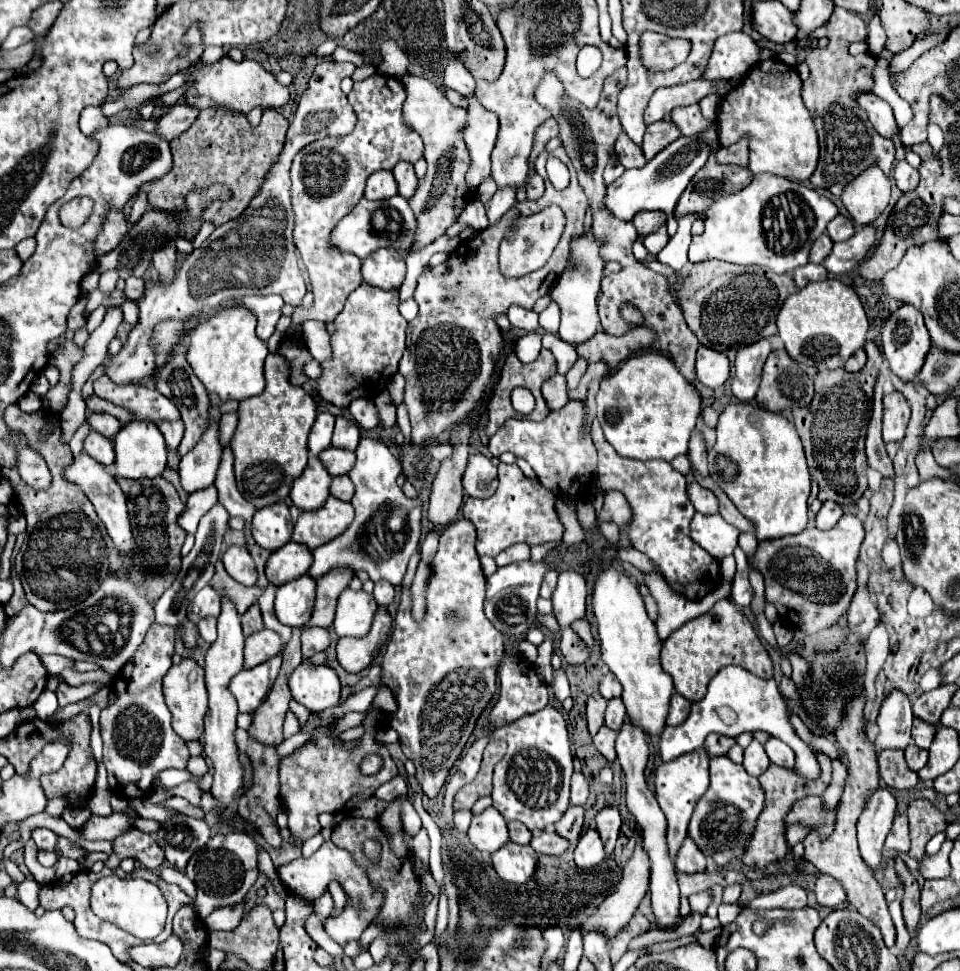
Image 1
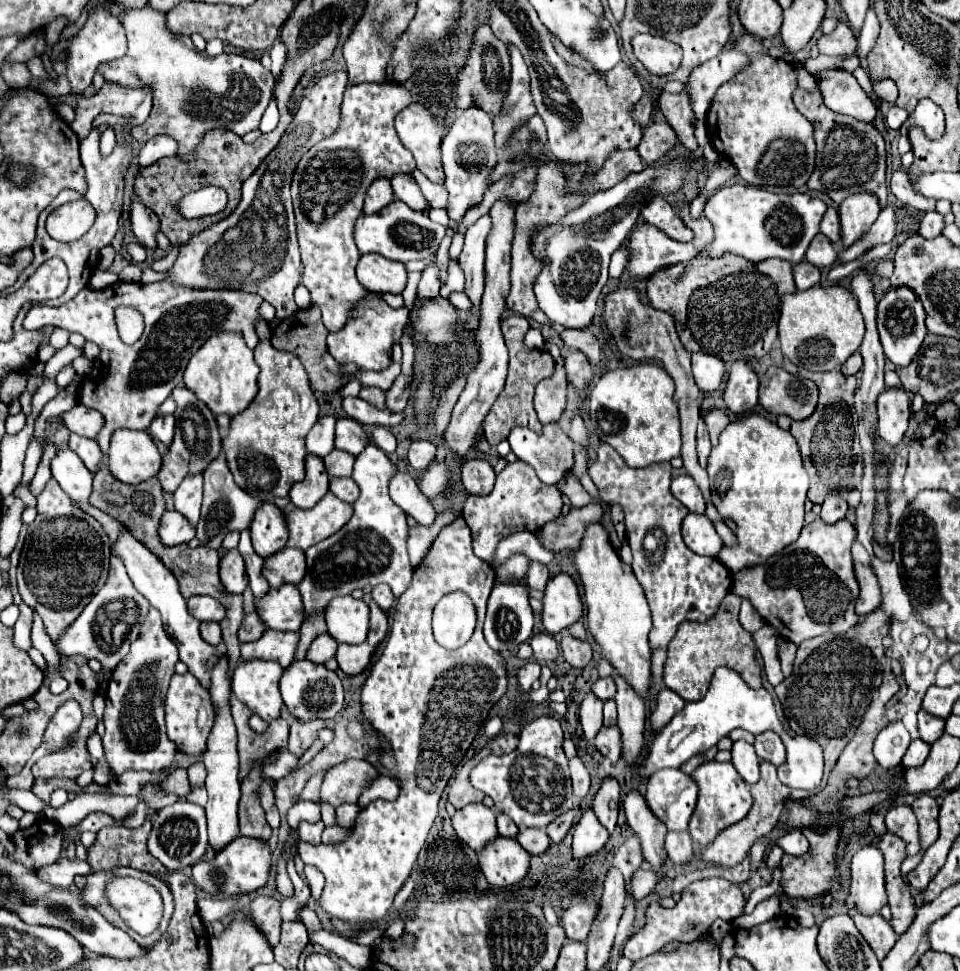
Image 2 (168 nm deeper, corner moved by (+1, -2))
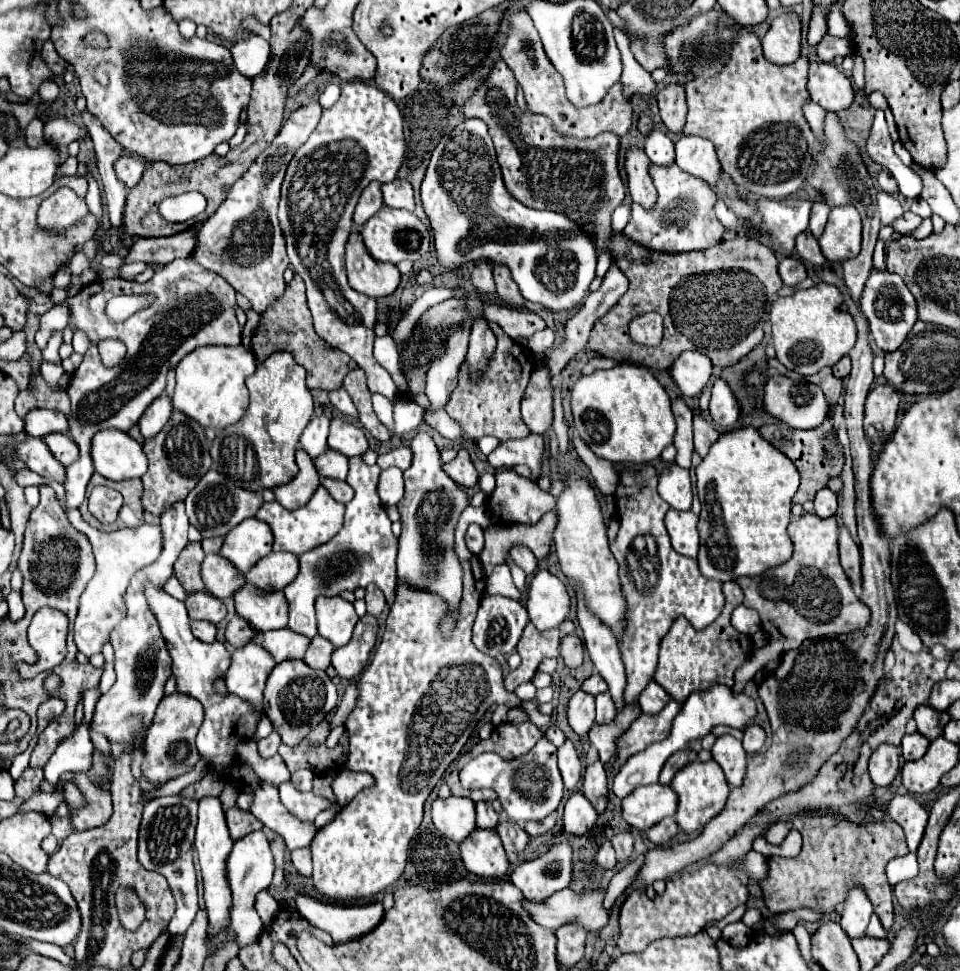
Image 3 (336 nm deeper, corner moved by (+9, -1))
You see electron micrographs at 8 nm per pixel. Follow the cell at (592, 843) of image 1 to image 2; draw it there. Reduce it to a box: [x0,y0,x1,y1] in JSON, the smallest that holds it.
[572,810,608,860]

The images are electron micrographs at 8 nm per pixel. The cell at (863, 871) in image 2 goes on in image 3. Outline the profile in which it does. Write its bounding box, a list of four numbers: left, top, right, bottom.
[840,887,874,939]

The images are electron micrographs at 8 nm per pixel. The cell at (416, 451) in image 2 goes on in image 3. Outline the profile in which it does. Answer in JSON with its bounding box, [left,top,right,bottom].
[378,447,412,469]

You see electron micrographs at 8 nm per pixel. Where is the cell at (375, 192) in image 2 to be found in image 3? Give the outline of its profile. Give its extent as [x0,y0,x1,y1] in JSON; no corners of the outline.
[354,181,384,227]

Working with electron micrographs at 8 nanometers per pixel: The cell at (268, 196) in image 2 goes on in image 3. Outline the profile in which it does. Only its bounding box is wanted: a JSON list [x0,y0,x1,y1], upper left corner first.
[192,99,322,313]

